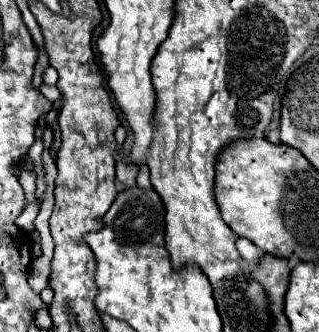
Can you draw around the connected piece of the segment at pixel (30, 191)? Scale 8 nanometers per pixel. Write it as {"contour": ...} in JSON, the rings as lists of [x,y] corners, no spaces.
{"contour":[[[21,170],[19,174],[19,182],[23,187],[26,197],[26,206],[35,201],[36,191],[36,174],[31,170]]]}

